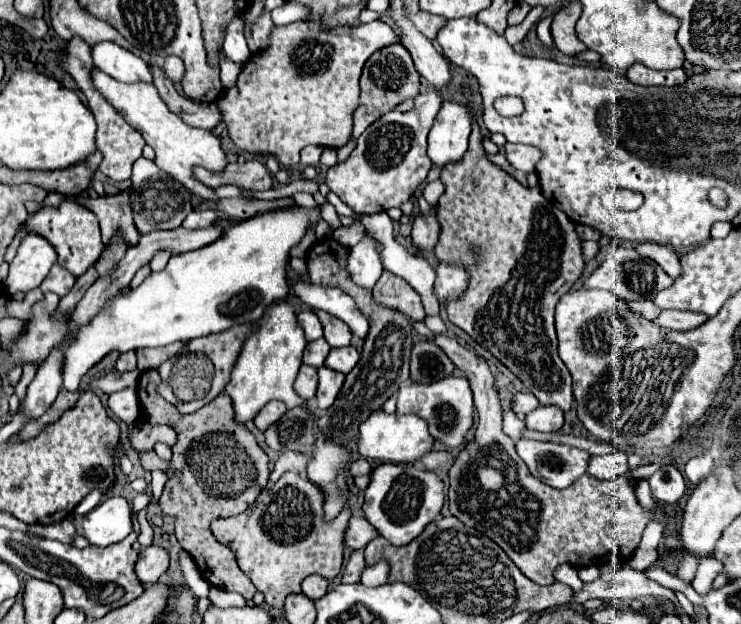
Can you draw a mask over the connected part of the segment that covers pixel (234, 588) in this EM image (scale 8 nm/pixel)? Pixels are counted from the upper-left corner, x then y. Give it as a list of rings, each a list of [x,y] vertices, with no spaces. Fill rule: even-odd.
[[[147,370],[139,378],[137,396],[139,396],[143,420],[147,420],[149,424],[171,426],[177,432],[177,442],[171,446],[171,452],[173,454],[171,454],[171,460],[169,462],[161,460],[155,452],[139,452],[139,464],[147,472],[153,472],[153,470],[171,470],[173,472],[173,476],[167,480],[167,484],[163,488],[163,494],[159,498],[159,506],[161,506],[163,514],[173,514],[175,516],[175,534],[177,534],[177,540],[191,554],[191,558],[197,564],[197,570],[203,576],[203,580],[207,580],[211,586],[225,588],[225,590],[231,590],[231,592],[239,592],[245,600],[251,600],[253,594],[257,592],[255,586],[253,586],[253,582],[243,572],[239,572],[239,566],[235,564],[233,552],[229,548],[225,548],[223,544],[219,544],[213,538],[209,524],[211,524],[211,520],[215,520],[219,516],[233,516],[235,512],[243,512],[253,500],[257,500],[257,496],[261,494],[261,490],[269,482],[269,474],[271,474],[271,470],[269,470],[269,458],[259,448],[259,444],[255,442],[255,436],[245,428],[245,424],[241,424],[241,422],[237,422],[233,418],[233,402],[231,402],[231,398],[227,394],[219,394],[209,406],[203,406],[195,414],[183,416],[183,414],[177,414],[177,410],[155,392],[155,386],[157,384],[159,384],[157,370]],[[219,432],[221,434],[231,434],[233,440],[231,442],[199,442],[199,440],[207,440],[211,434],[219,434]]]

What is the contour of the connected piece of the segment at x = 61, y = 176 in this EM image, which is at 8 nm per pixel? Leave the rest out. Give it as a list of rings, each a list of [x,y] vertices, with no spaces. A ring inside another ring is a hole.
[[[93,152],[83,162],[73,164],[63,170],[11,170],[3,166],[3,184],[37,184],[43,186],[47,192],[59,192],[59,194],[81,194],[87,186],[91,176],[97,172],[97,164],[101,162],[101,154]]]

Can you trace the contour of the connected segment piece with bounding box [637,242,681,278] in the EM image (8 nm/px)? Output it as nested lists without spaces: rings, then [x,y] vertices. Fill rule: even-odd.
[[[645,242],[637,246],[637,252],[645,258],[655,260],[671,278],[679,278],[681,276],[681,264],[679,264],[679,256],[675,254],[673,248],[669,246],[661,246],[661,244],[653,244],[653,242]]]

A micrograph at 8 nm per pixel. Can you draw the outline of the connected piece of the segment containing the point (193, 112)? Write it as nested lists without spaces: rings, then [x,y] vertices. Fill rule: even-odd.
[[[151,66],[151,72],[153,72],[153,78],[155,78],[155,88],[159,90],[161,98],[167,102],[169,110],[173,110],[181,118],[185,118],[185,122],[189,126],[213,130],[223,120],[217,104],[193,102],[193,100],[177,94],[177,90],[173,88],[173,82],[169,78],[165,78],[165,72],[161,68]]]

